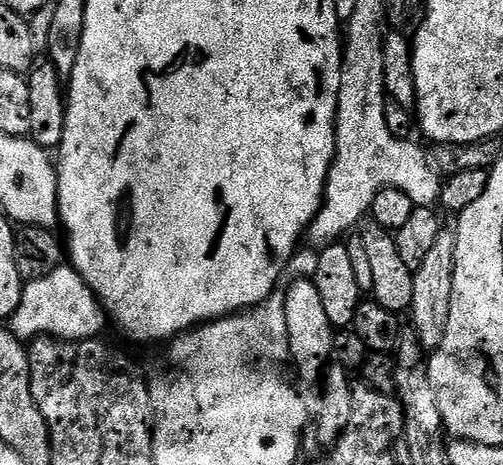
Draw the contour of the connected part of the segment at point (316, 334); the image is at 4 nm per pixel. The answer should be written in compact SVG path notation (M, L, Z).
M295 279L285 289L285 327L289 339L290 360L295 361L295 369L303 381L315 381L328 365L327 378L323 381L323 398L319 401L319 416L315 421L318 428L318 439L323 447L336 445L339 436L349 427L349 415L353 415L352 374L345 367L329 364L331 348L336 330L329 323L329 315L325 315L325 306L321 303L321 295L317 291L314 280Z

